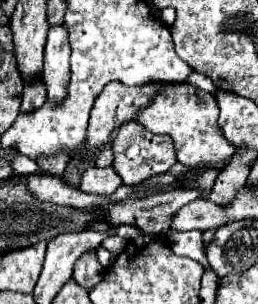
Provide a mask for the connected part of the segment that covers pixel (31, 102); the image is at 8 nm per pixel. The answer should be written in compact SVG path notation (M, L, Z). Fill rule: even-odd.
M39 76L39 82L35 82L35 86L25 86L21 112L31 112L31 110L43 106L45 100L47 100L47 92L43 90L43 78Z

